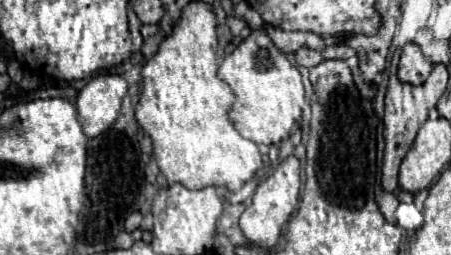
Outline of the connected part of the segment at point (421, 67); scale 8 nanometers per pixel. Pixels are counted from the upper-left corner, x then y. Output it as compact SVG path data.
M417 44L403 46L401 60L399 60L399 72L397 72L397 78L401 82L419 86L419 84L423 84L423 80L427 80L427 76L431 74L431 68L433 66L425 60L425 56L421 54L421 48Z

